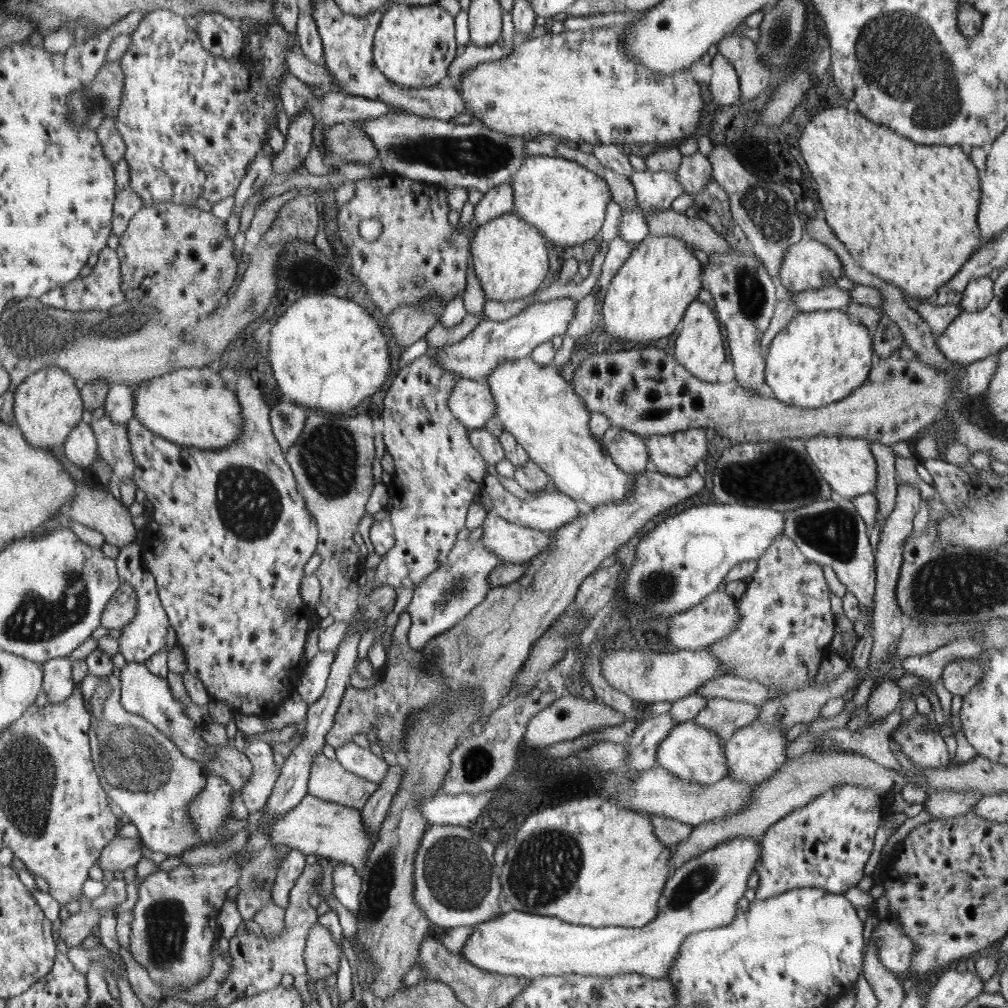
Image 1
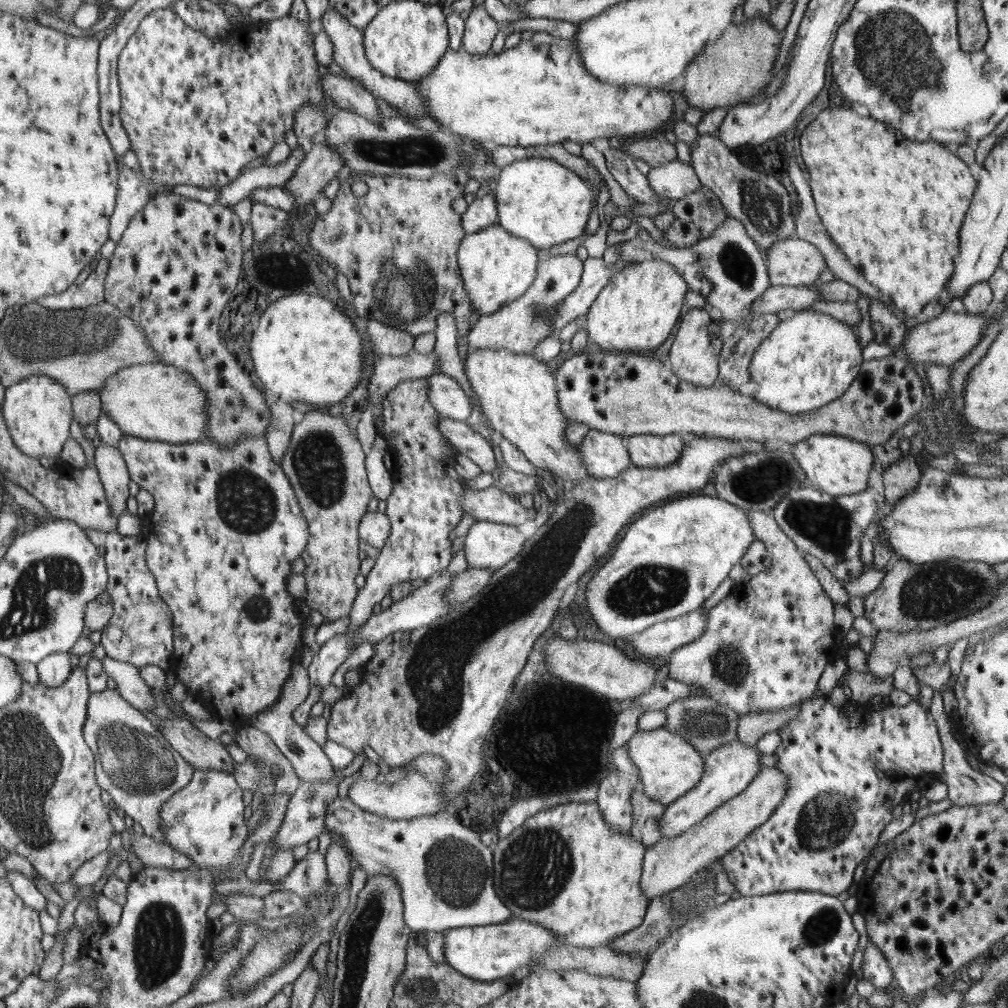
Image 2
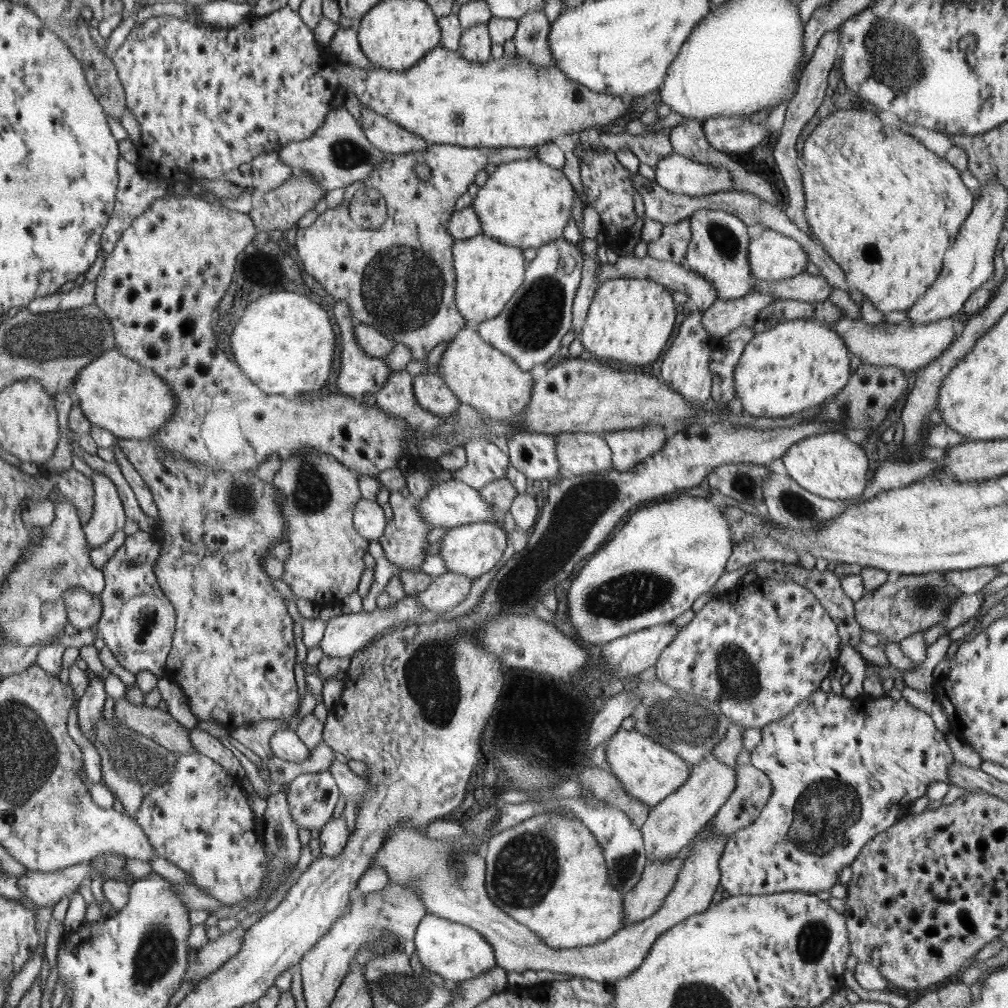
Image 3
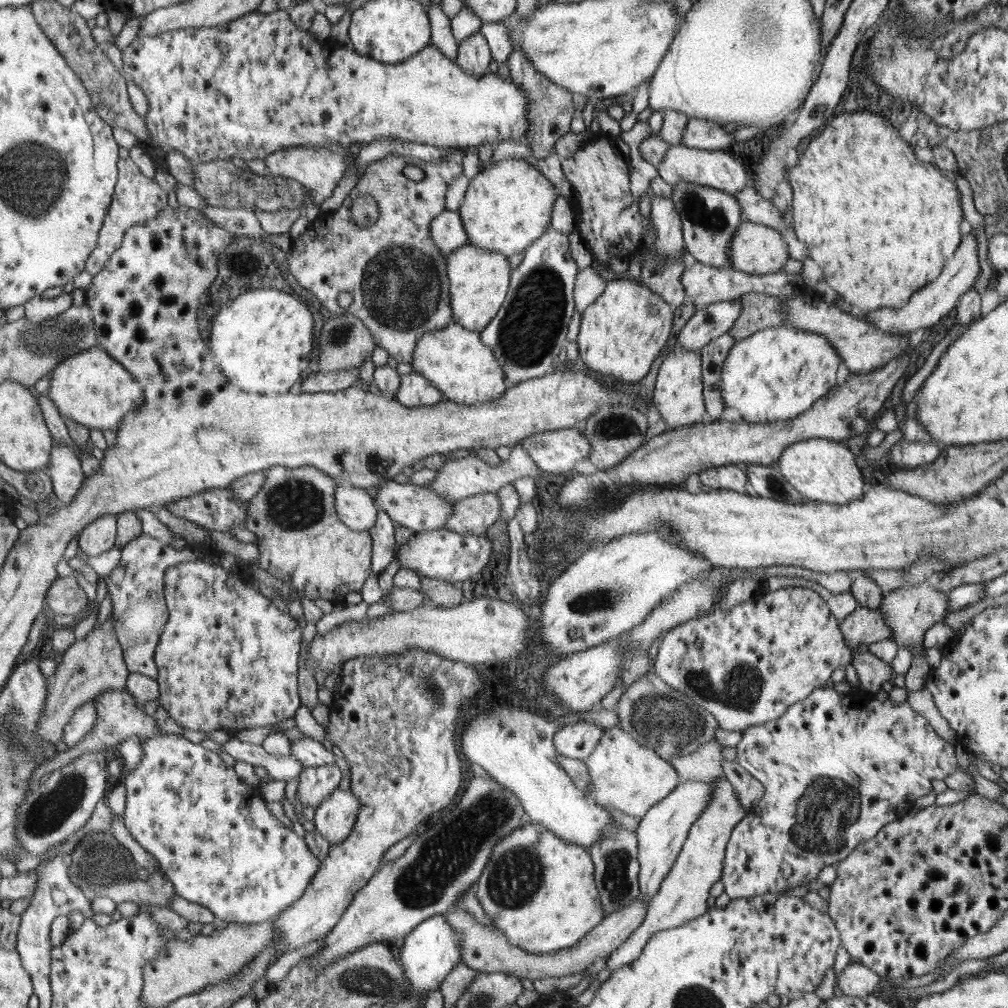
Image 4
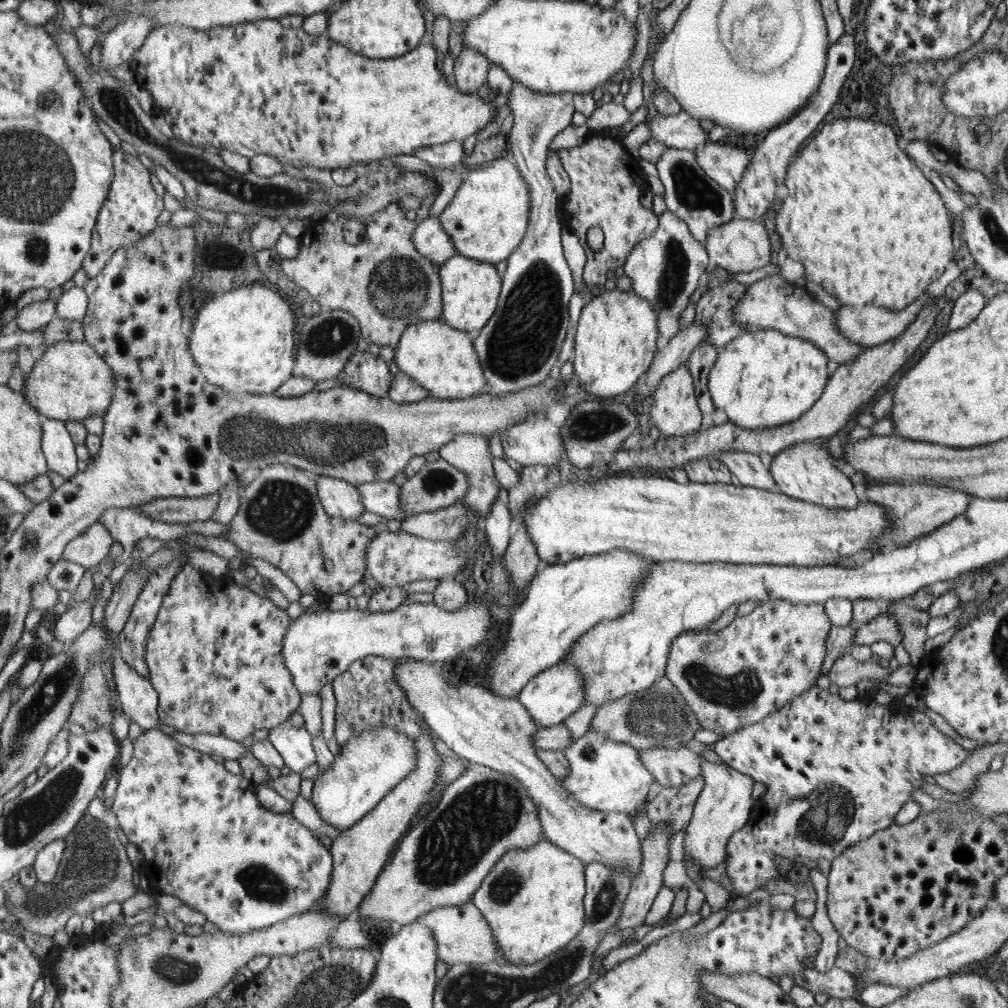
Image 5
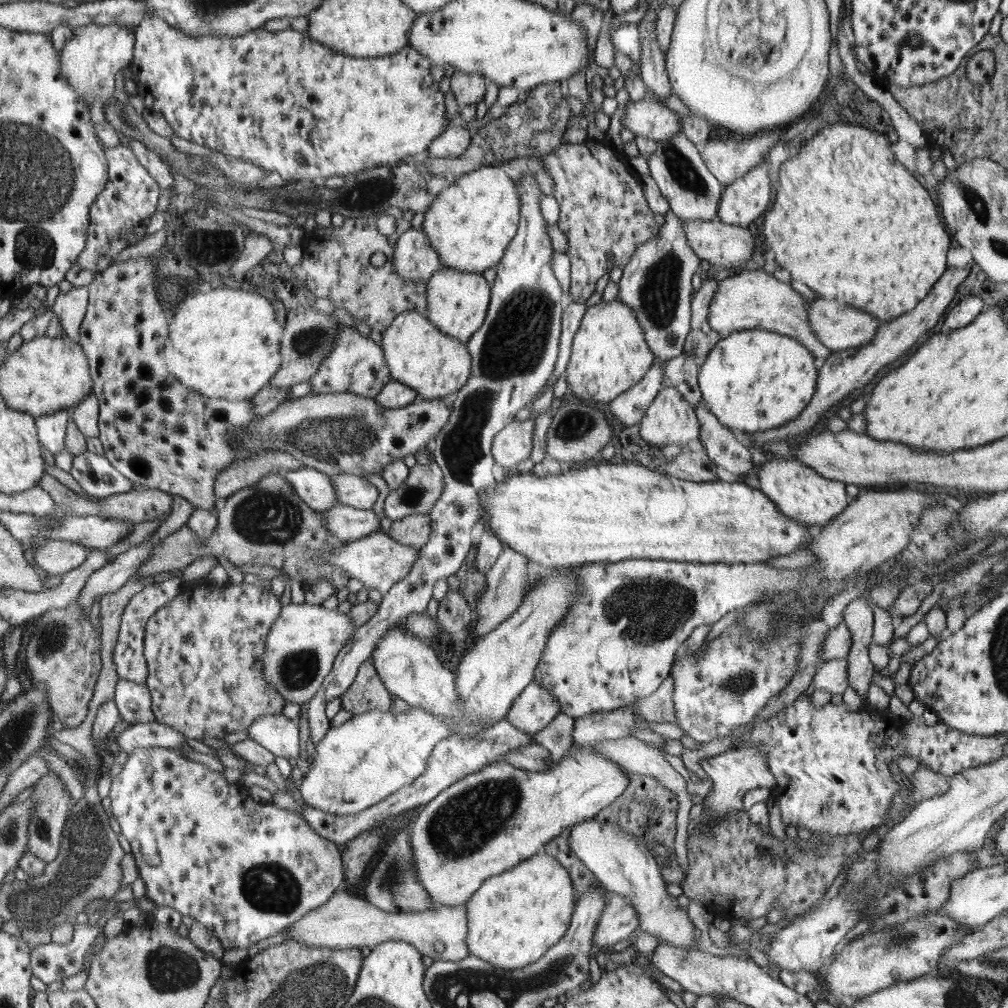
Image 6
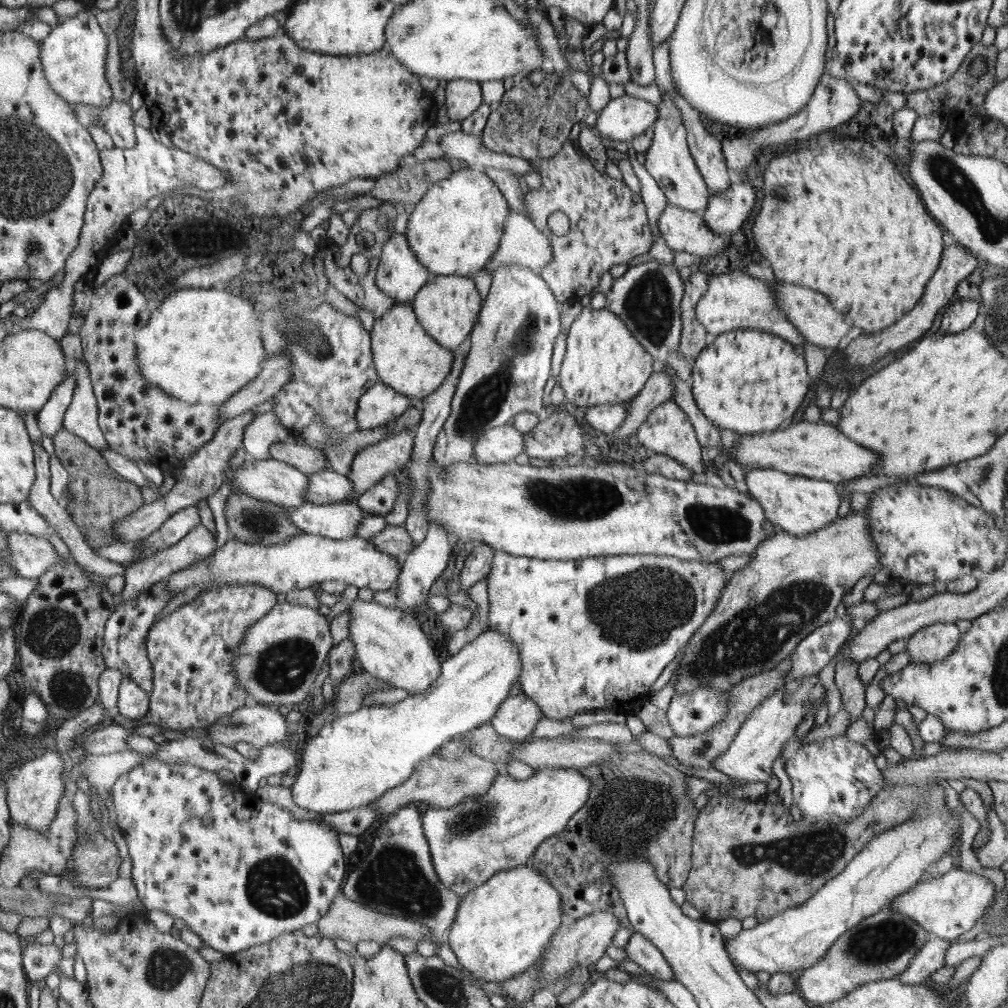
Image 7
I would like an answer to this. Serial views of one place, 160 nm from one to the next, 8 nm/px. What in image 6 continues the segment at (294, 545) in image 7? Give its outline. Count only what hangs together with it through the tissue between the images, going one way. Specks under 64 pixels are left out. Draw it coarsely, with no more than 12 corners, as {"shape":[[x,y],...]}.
{"shape":[[376,532],[321,561],[384,594],[408,576],[420,551]]}

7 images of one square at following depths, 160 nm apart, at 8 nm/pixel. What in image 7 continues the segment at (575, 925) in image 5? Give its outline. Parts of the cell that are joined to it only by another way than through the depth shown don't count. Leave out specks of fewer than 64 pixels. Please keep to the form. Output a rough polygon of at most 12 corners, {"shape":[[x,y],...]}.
{"shape":[[530,864],[460,901],[447,942],[505,984],[562,924],[559,890]]}

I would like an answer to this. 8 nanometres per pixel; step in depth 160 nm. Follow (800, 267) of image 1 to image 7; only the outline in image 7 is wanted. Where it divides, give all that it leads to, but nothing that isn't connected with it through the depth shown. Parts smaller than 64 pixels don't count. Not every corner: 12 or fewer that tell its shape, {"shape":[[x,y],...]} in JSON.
{"shape":[[670,204],[658,228],[668,248],[699,258],[733,243],[702,216]]}

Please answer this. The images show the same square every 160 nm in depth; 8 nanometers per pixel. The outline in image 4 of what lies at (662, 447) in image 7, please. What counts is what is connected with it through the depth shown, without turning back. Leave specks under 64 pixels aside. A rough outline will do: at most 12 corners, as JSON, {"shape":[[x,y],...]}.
{"shape":[[670,350],[653,402],[669,430],[702,422],[700,352]]}

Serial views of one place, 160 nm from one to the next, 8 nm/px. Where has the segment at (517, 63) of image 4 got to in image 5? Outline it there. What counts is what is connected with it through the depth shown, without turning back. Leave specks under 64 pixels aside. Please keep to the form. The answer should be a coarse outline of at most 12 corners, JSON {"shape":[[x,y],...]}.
{"shape":[[513,82],[530,227],[474,339],[497,397],[559,360],[572,272],[546,172],[574,103]]}

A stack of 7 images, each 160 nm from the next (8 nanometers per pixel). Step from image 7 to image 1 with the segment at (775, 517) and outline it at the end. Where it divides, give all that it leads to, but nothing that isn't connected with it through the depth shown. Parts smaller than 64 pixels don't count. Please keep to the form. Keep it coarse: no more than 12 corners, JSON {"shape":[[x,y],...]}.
{"shape":[[844,436],[806,439],[806,453],[836,495],[875,490],[869,442]]}

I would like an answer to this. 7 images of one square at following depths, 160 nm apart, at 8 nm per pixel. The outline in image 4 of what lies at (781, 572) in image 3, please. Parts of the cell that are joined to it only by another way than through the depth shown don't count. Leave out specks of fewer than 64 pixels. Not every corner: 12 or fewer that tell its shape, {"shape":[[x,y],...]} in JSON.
{"shape":[[853,652],[859,689],[877,694],[892,678],[890,664]]}

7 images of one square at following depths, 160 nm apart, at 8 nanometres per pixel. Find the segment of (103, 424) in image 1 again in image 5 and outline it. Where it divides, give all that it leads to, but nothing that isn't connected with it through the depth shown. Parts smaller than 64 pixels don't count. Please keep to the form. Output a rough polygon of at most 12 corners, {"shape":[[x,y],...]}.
{"shape":[[100,521],[67,545],[61,559],[84,568],[108,557],[114,541]]}

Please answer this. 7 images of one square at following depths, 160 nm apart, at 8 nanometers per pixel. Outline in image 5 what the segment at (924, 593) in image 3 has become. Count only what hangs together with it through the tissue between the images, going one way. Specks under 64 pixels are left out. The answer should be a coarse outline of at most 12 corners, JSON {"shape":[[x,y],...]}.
{"shape":[[857,624],[831,626],[824,642],[826,675],[834,662],[849,652]]}

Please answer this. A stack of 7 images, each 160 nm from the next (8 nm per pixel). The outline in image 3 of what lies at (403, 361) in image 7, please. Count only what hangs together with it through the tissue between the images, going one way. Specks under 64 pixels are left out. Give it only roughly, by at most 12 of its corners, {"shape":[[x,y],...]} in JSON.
{"shape":[[464,327],[436,374],[508,429],[531,402],[530,371]]}

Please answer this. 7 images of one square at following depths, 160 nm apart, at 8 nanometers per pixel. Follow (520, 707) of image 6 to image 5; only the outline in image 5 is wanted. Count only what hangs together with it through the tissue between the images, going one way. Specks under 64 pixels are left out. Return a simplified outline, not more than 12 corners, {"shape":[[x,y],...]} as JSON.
{"shape":[[572,664],[544,670],[516,699],[540,728],[562,725],[586,702]]}

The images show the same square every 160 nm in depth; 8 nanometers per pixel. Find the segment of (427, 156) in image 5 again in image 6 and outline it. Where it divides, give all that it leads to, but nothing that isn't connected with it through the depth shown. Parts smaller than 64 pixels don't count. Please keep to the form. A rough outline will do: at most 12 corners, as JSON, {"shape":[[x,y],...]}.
{"shape":[[448,127],[429,145],[429,160],[462,158],[473,131]]}

